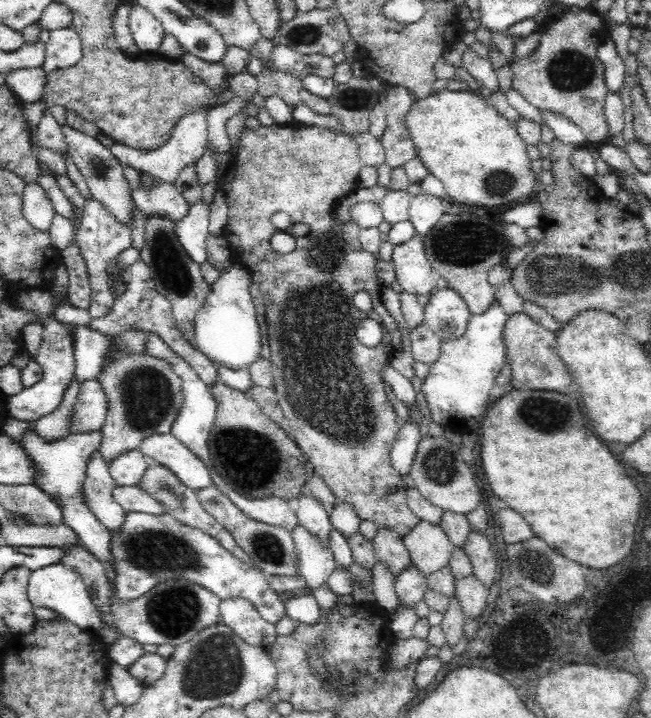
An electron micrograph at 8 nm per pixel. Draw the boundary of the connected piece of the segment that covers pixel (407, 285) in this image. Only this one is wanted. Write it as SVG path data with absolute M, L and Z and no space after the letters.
M416 233L410 240L394 246L391 262L395 266L395 277L403 290L418 294L432 294L436 290L436 281L440 277L432 268L423 248L422 236Z

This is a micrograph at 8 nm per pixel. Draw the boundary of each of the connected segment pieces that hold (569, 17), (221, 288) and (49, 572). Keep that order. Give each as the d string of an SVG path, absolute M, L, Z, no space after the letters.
M570 7L563 16L548 20L548 30L542 33L539 43L531 55L514 58L510 64L512 70L511 88L518 91L532 106L540 112L554 113L556 116L568 118L570 123L586 136L588 143L604 140L608 137L608 124L603 106L605 96L609 90L605 85L604 67L597 55L597 48L601 42L609 38L609 31L600 14L594 14L578 7Z
M235 262L211 284L202 308L196 313L196 348L220 367L238 370L261 358L261 332L248 290L251 283L250 273Z
M56 563L32 571L29 576L27 590L30 603L33 606L48 608L54 613L64 616L66 620L76 624L82 630L97 633L103 625L101 615L89 597L86 583L84 583L82 575L78 571L74 571L74 567Z

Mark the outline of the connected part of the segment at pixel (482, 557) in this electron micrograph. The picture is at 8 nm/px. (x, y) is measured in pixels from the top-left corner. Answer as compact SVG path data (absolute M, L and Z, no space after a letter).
M471 528L463 551L468 555L473 566L473 575L484 586L490 587L496 572L496 559L492 551L489 536Z

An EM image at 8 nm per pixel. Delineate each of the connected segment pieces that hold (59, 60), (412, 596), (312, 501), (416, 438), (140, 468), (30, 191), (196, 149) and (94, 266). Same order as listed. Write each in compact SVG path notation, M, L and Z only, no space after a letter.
M72 27L50 31L43 65L43 73L48 76L57 68L71 65L81 56L81 40Z
M410 564L395 579L395 592L402 609L415 609L417 602L424 599L427 589L427 577L423 576L413 564Z
M309 489L298 498L297 520L310 534L313 534L320 546L329 546L332 530L329 512L326 512Z
M412 417L400 427L391 448L391 463L402 476L409 474L422 437L420 425Z
M138 448L130 452L120 454L110 466L110 476L117 486L138 487L140 480L143 480L147 468L147 457Z
M37 183L26 184L22 194L22 212L26 220L39 231L48 231L56 214L48 194Z
M204 105L196 107L194 112L188 112L188 114L182 117L182 120L174 126L168 142L162 144L162 146L156 148L156 150L145 152L144 150L134 149L130 146L117 143L109 150L123 167L130 166L130 168L139 170L139 172L149 173L157 179L160 179L160 181L164 181L164 183L173 184L177 180L180 171L184 167L190 166L190 164L196 164L196 162L202 158L204 150L206 150L208 144L208 114L210 114L210 108L204 107Z
M93 197L85 206L84 218L79 224L77 235L75 236L76 247L82 253L82 259L86 261L91 286L91 303L87 308L92 319L106 316L115 303L115 296L110 288L106 266L112 259L118 257L124 250L131 248L131 228L114 217L112 211L104 208L102 203L96 201Z

